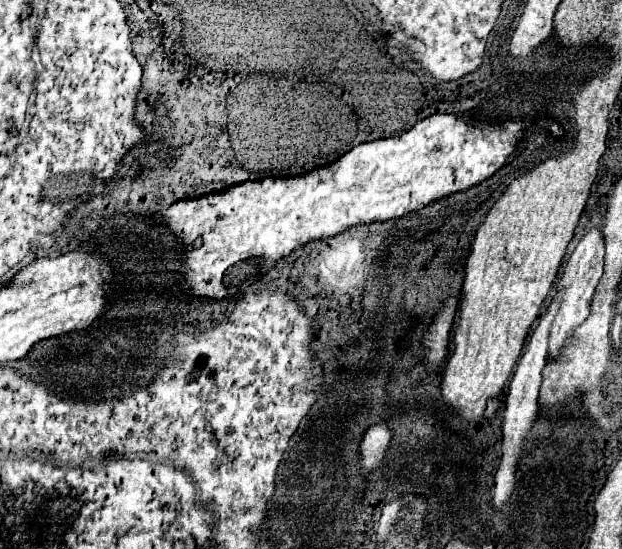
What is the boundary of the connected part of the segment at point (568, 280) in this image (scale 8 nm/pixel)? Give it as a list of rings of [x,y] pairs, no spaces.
[[[594,227],[590,229],[582,239],[580,243],[576,245],[574,253],[570,255],[568,259],[568,265],[564,269],[564,277],[560,281],[562,287],[566,287],[566,297],[562,301],[562,309],[558,311],[558,317],[554,319],[554,325],[552,325],[552,331],[550,331],[550,359],[556,361],[560,355],[562,355],[562,349],[568,345],[568,337],[574,333],[576,327],[580,327],[584,323],[584,319],[590,315],[590,297],[602,277],[602,265],[604,265],[604,253],[606,253],[606,247],[604,247],[604,235],[602,235],[602,229]]]

